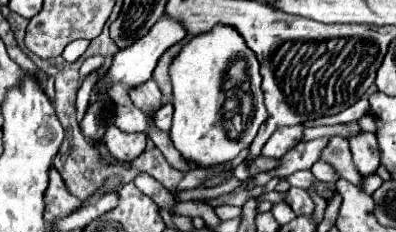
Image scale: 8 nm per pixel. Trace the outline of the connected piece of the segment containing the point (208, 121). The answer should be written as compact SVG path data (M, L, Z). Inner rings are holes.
M216 26L216 30L210 30L208 34L198 34L192 38L178 58L170 66L170 78L174 86L174 120L170 128L170 140L176 146L176 150L182 154L186 162L198 168L212 168L212 166L224 166L220 172L214 172L208 176L204 182L206 188L220 186L226 176L234 170L232 160L246 150L254 136L258 134L258 128L262 122L268 120L268 112L264 106L264 96L260 88L260 64L256 62L256 56L248 46L244 46L244 40L236 30L228 26ZM234 60L244 60L246 62L246 76L250 82L252 90L252 118L250 112L244 116L240 110L240 98L226 94L224 86L224 76L228 72L228 66Z

